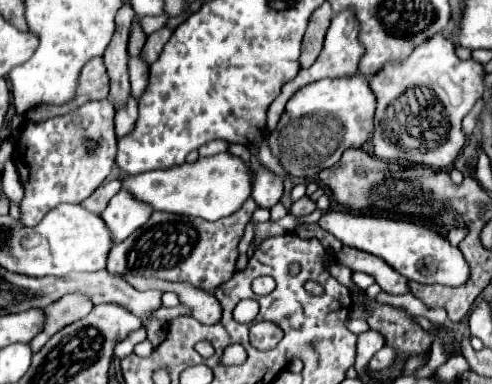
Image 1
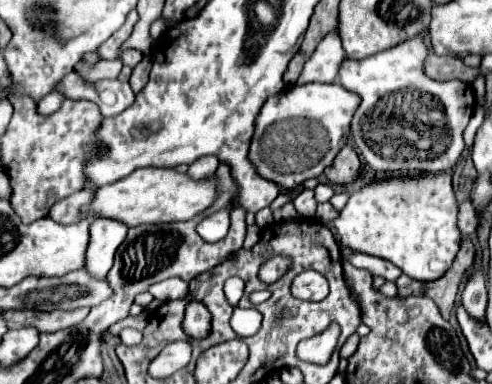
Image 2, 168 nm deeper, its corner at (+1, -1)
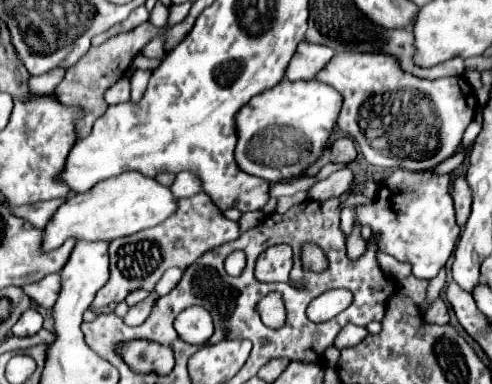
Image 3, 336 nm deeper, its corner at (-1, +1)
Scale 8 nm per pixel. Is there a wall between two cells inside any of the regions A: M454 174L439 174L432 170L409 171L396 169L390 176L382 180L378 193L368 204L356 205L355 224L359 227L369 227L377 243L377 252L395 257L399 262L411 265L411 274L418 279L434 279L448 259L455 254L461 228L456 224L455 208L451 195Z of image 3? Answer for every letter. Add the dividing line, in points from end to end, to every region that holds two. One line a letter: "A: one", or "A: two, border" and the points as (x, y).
A: one

